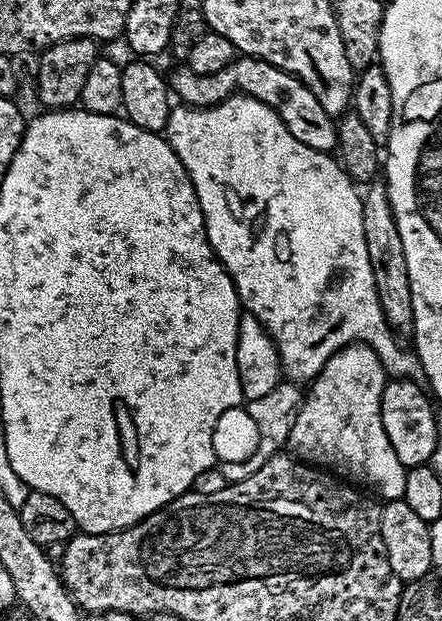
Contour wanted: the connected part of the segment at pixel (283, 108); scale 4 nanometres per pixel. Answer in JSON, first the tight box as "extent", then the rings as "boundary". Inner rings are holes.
{"extent":[169,56,337,152],"boundary":[[[236,56],[216,74],[198,74],[183,64],[180,65],[180,70],[169,74],[169,86],[180,103],[196,108],[215,106],[232,95],[245,94],[273,108],[273,112],[281,116],[289,132],[293,132],[293,136],[297,136],[301,144],[309,144],[309,148],[324,152],[334,151],[337,147],[336,119],[329,112],[325,112],[325,108],[321,108],[321,100],[317,100],[317,96],[309,92],[307,85],[297,75],[285,72],[260,58]]]}

